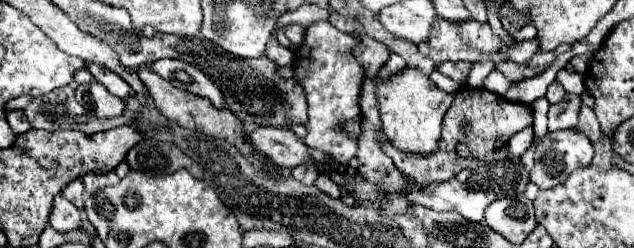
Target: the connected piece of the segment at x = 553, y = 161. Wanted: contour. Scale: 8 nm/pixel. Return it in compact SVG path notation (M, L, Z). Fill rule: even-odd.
M576 129L546 133L536 147L536 165L530 173L530 179L540 189L552 189L554 185L566 181L574 169L588 167L592 157L594 149L584 133L578 133Z

